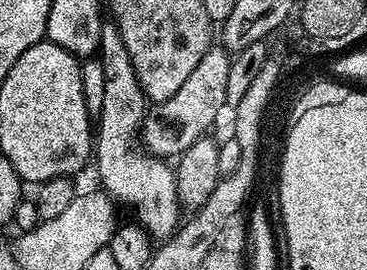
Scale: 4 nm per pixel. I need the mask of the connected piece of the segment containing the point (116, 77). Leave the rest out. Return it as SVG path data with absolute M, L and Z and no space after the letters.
M113 21L103 22L97 58L104 65L104 105L100 105L100 113L96 116L96 138L92 144L92 159L98 162L98 179L101 190L105 191L115 204L127 207L139 227L145 227L146 234L154 241L165 241L178 230L180 204L176 193L174 167L165 158L150 154L141 138L143 122L148 114L148 100L140 89L140 81L136 77L136 69L132 69L132 57L128 57L128 48L124 45L124 37L120 37L120 29Z

